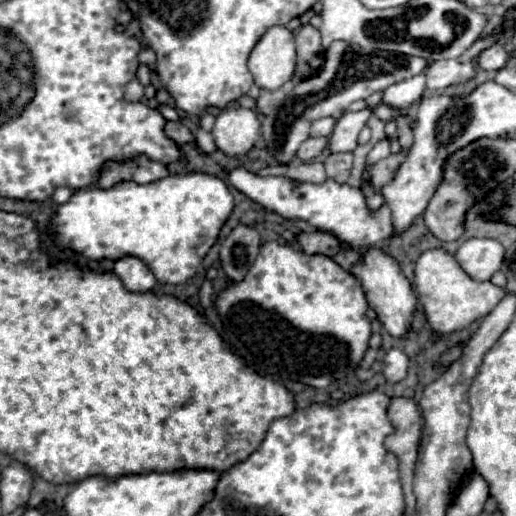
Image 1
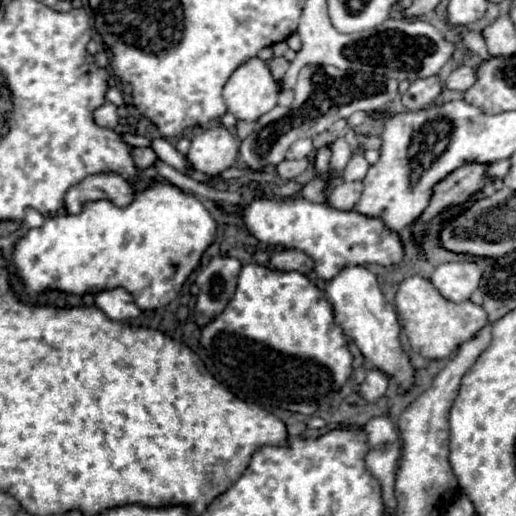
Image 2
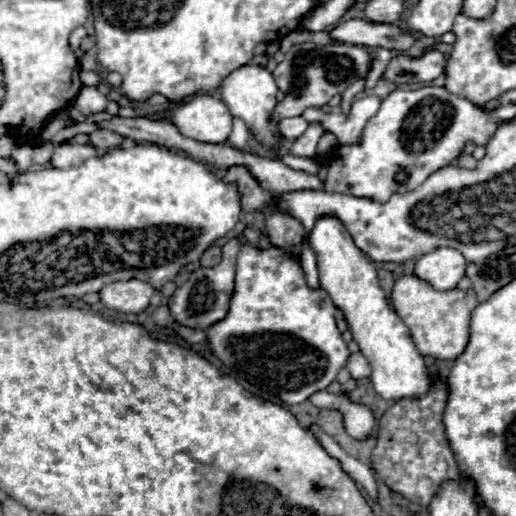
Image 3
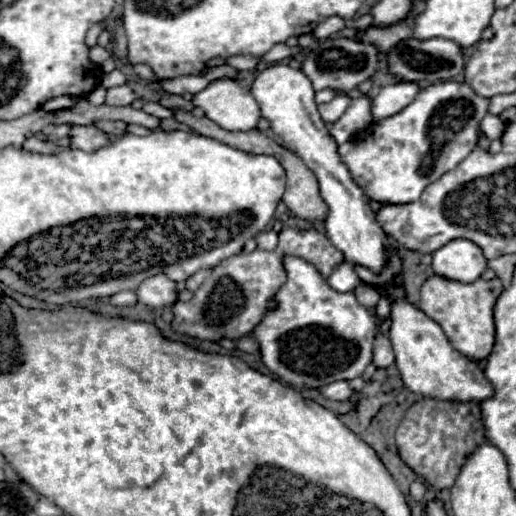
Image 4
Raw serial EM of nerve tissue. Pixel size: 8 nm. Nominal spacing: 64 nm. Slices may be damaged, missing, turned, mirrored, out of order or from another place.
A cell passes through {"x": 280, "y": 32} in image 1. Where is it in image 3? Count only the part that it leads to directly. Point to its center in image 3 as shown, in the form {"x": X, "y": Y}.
{"x": 251, "y": 94}

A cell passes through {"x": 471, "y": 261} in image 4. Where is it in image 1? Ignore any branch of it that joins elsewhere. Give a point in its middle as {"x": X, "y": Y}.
{"x": 481, "y": 258}

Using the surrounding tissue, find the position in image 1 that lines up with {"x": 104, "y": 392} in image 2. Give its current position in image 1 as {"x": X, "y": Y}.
{"x": 124, "y": 365}

